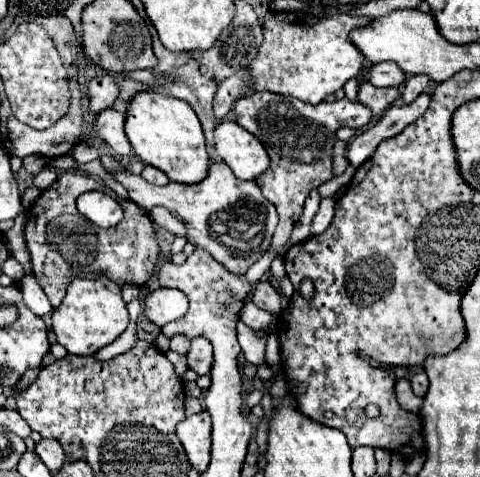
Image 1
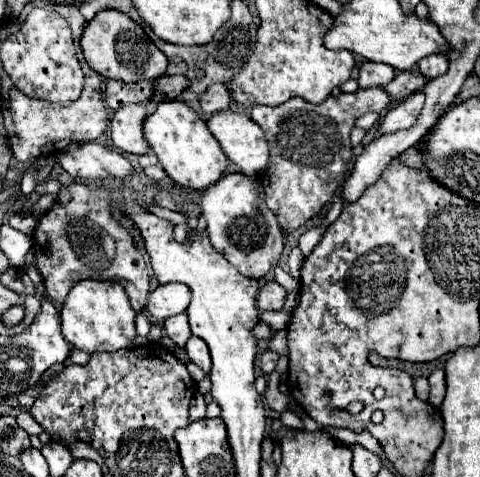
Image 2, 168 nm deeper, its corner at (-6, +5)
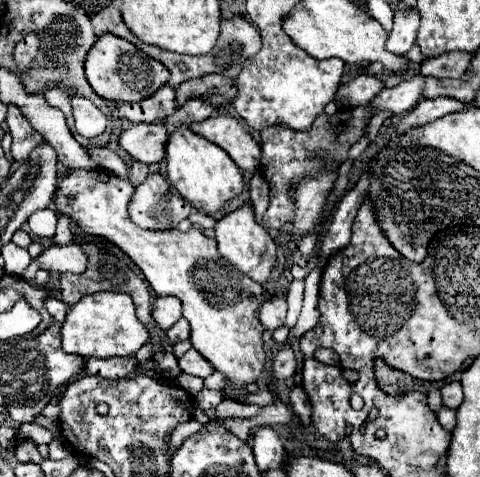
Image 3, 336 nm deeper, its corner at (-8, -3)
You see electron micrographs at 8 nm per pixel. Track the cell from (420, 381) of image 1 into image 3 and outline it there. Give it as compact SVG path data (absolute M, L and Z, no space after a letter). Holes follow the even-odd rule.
M460 382L444 384L440 388L440 394L442 394L444 406L448 406L448 408L458 408L462 404L462 386L460 386Z

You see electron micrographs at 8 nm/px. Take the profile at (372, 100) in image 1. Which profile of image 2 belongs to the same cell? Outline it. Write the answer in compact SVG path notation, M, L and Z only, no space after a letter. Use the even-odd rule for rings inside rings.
M400 72L388 86L384 86L394 102L400 102L404 98L408 98L410 94L414 94L416 90L422 90L426 84L430 82L430 78L422 76L420 72Z

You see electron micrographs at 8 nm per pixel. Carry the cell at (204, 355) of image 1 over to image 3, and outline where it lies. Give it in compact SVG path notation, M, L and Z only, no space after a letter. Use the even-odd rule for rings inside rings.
M190 348L180 360L180 370L186 372L186 374L192 374L192 376L200 376L200 378L206 378L214 372L212 364L208 364L208 360L204 360L204 356L200 356L200 352L196 352L194 348Z

